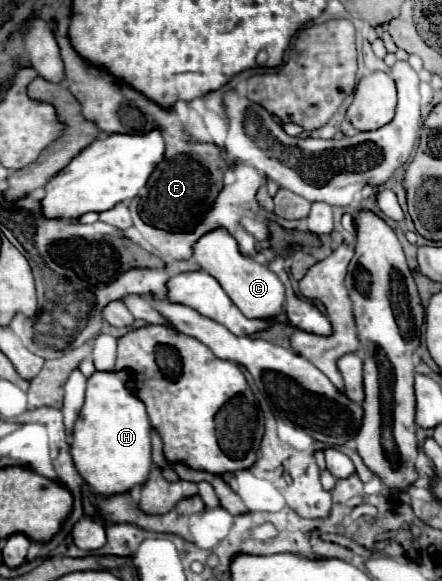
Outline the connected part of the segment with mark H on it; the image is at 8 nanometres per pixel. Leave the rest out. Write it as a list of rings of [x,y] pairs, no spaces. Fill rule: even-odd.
[[[130,368],[112,372],[94,372],[88,378],[86,404],[74,424],[70,452],[76,470],[88,488],[102,496],[128,492],[136,484],[144,484],[152,470],[150,456],[150,420],[144,402],[136,396],[136,388],[128,384],[134,380]]]

